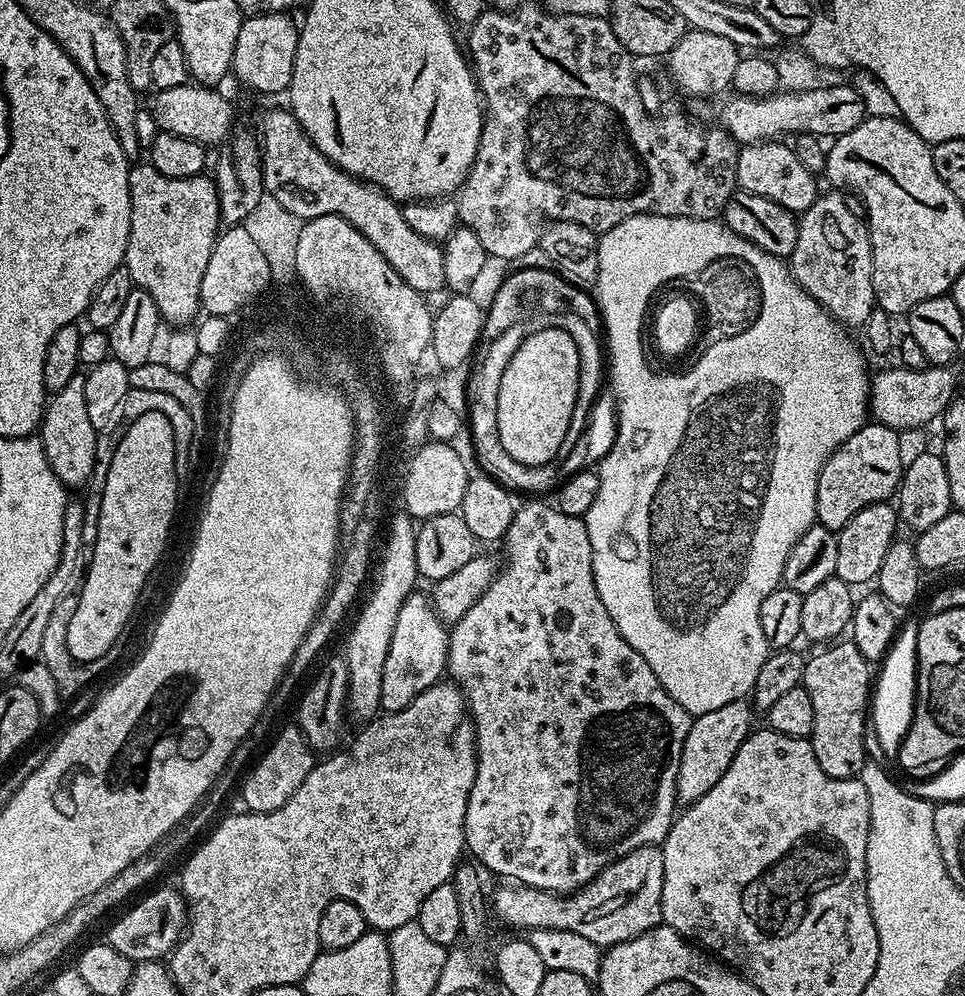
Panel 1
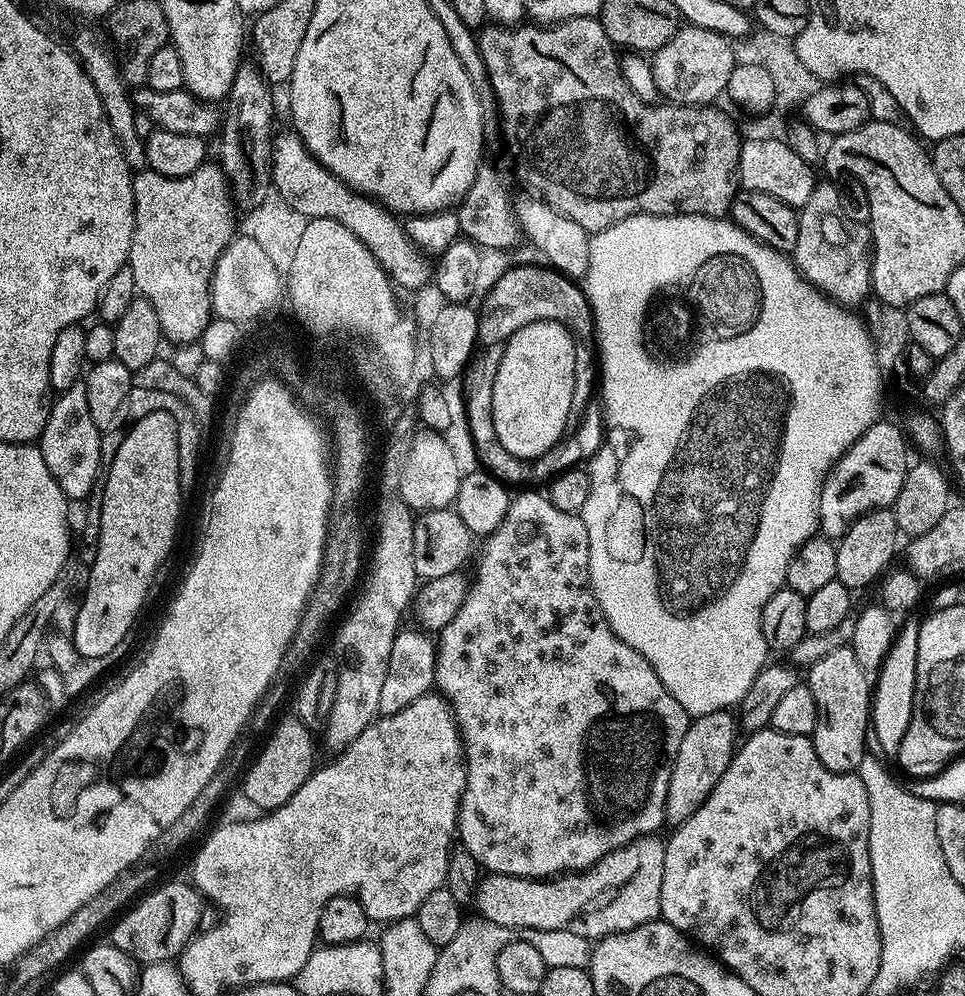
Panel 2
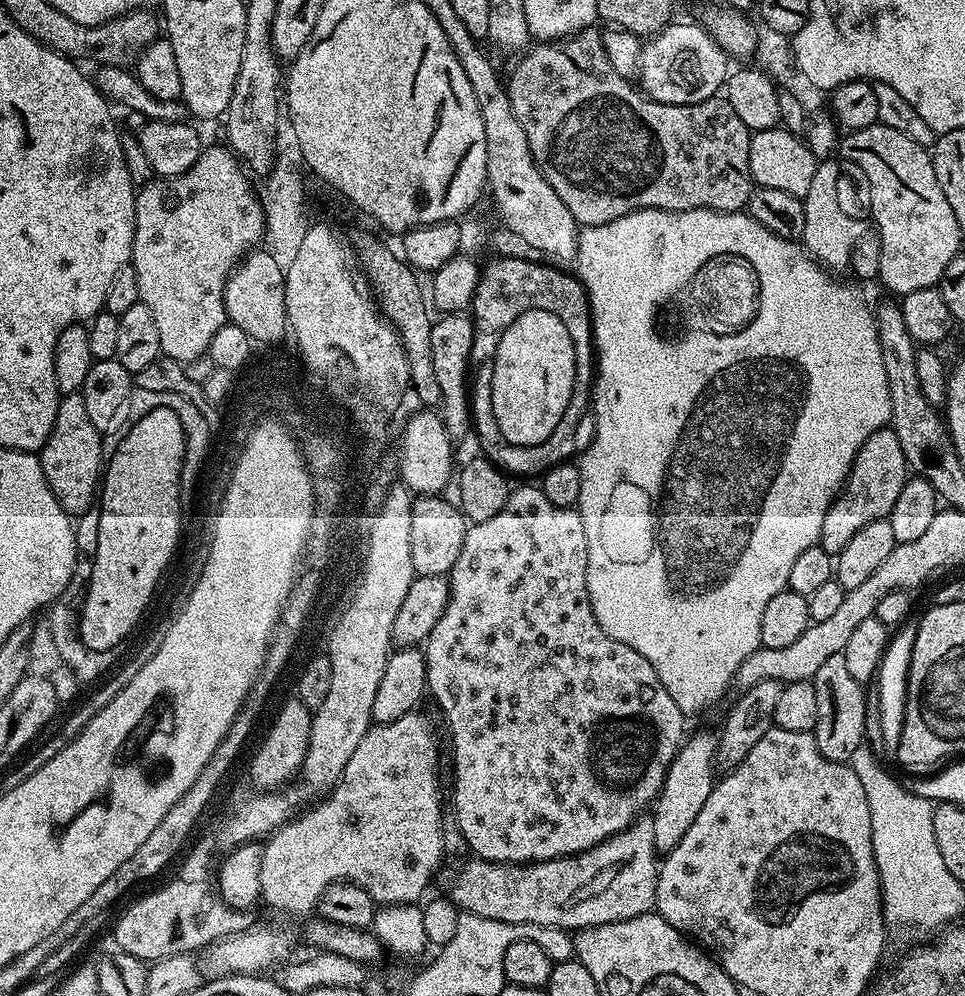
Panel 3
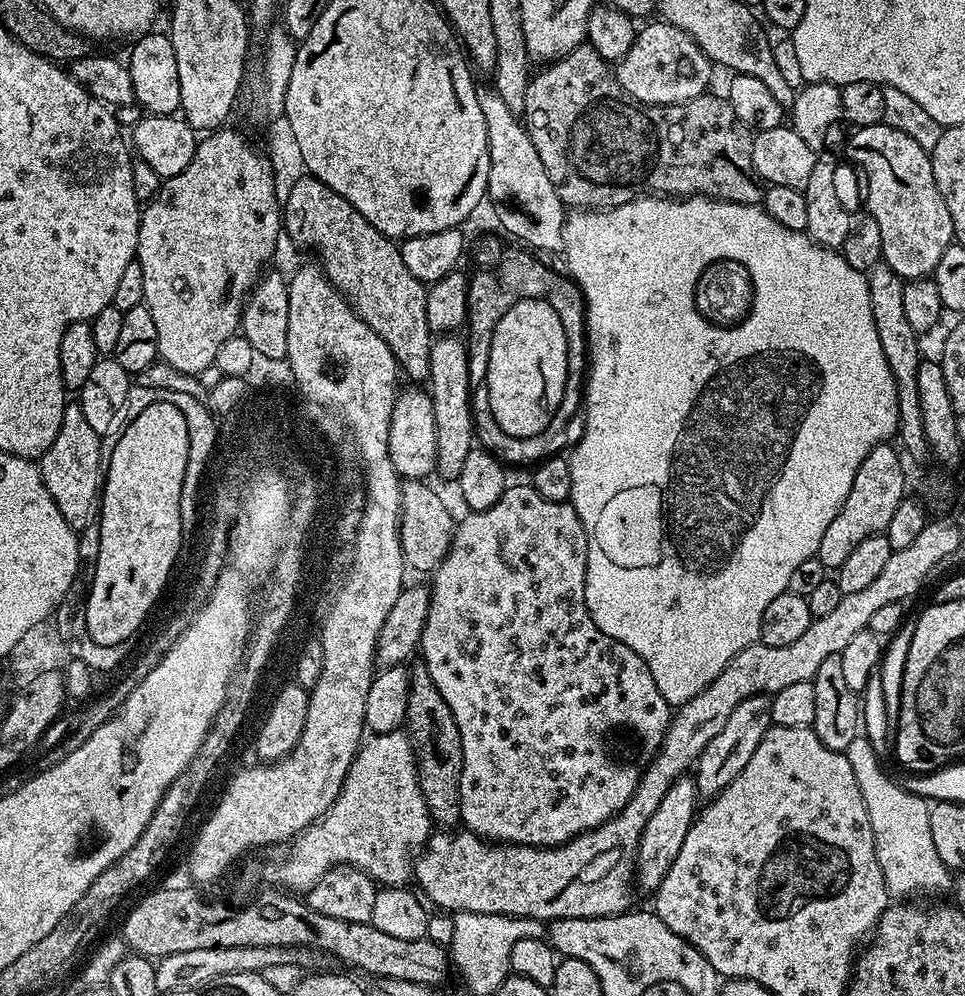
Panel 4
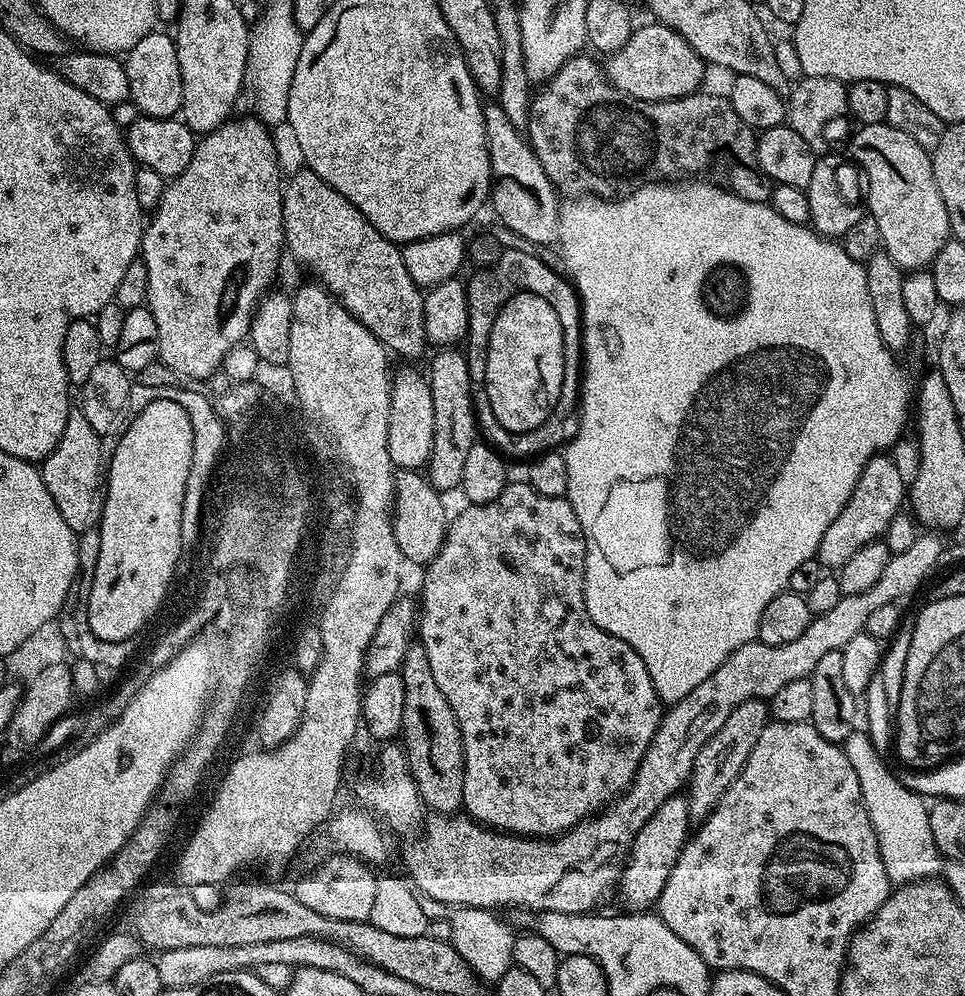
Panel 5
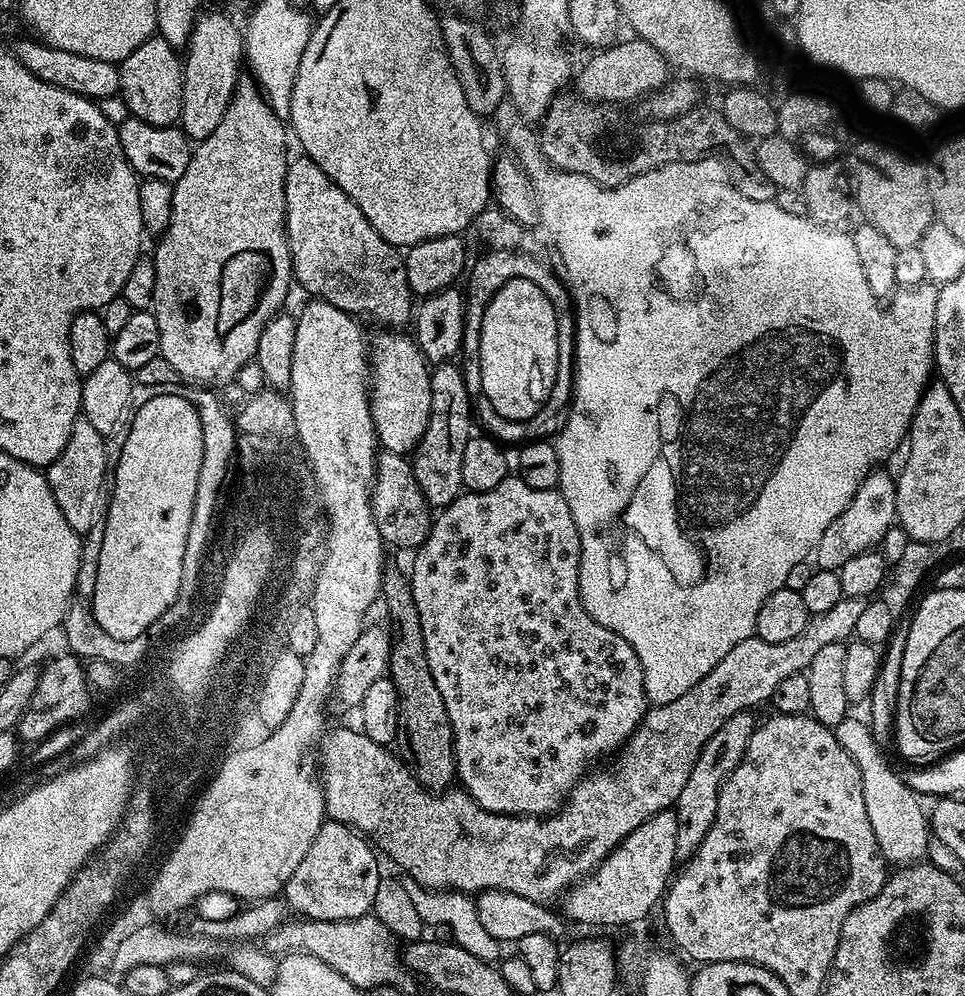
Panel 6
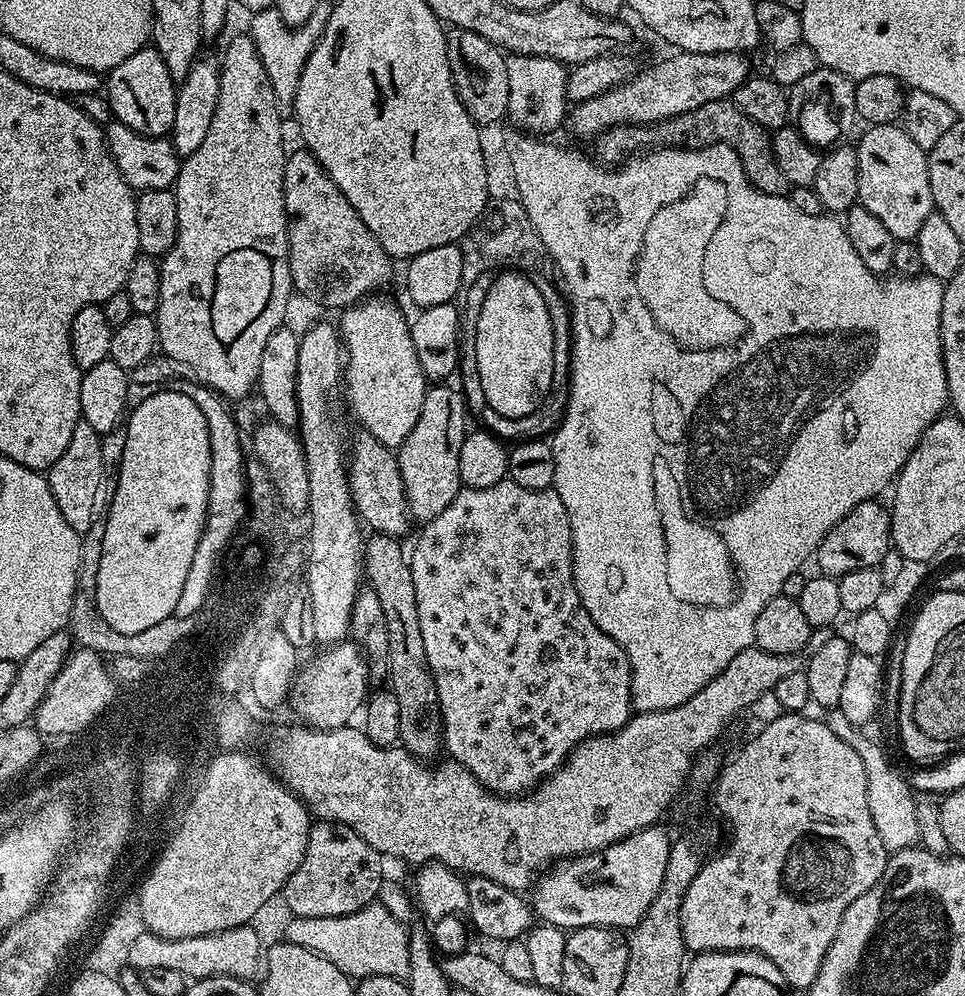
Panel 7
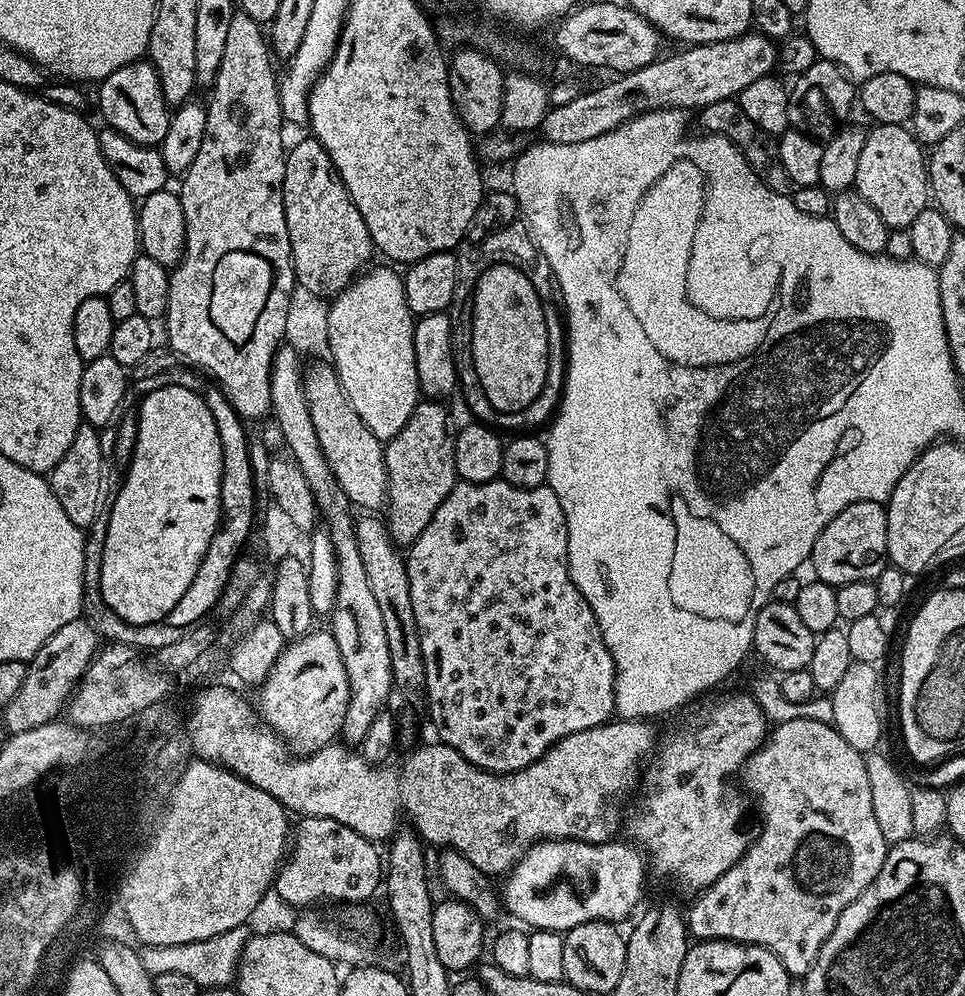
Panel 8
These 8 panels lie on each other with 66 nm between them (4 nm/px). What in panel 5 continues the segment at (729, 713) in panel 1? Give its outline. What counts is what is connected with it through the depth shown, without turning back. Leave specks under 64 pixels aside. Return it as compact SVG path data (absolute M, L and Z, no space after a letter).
M680 794L671 796L669 800L662 802L662 806L658 806L658 810L654 810L650 822L646 822L638 838L634 838L630 859L621 871L618 881L618 889L620 888L620 896L624 899L625 909L648 910L659 901L666 886L666 878L670 878L670 870L674 870L680 852L689 839L688 801Z

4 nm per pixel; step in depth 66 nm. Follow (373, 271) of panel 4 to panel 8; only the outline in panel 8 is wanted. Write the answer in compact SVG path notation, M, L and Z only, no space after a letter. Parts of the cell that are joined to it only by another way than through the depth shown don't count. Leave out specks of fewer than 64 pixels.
M307 139L298 141L293 148L291 145L284 158L286 230L290 234L292 265L296 271L297 285L311 294L334 298L373 263L374 245L370 238L370 230L366 230L366 222L362 222L362 214L358 214L358 206L354 206L334 162L316 139Z

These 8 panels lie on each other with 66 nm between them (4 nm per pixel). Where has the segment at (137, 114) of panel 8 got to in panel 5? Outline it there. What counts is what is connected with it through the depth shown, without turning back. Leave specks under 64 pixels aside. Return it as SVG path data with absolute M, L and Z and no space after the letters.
M153 30L123 57L128 83L128 95L145 116L175 117L181 111L182 70L178 66L175 39L161 30Z

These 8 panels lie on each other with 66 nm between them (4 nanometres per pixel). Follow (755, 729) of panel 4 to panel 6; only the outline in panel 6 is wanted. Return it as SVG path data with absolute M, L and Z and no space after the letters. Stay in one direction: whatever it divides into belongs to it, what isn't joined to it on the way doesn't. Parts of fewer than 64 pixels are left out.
M746 711L726 718L726 722L718 726L714 738L710 738L710 742L702 746L702 754L698 754L698 762L694 762L694 770L690 770L690 778L686 778L686 786L682 786L682 794L678 794L674 805L678 822L677 861L687 862L691 859L698 846L702 846L702 838L706 838L710 826L714 826L714 818L718 814L720 785L726 782L726 778L736 769L738 762L742 762L746 746L750 746L750 738L756 729L758 720L752 715L751 711Z

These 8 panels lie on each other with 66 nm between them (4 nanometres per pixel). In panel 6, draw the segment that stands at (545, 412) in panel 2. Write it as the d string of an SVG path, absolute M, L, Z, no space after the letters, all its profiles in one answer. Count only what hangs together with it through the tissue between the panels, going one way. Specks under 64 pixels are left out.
M514 278L502 286L491 298L482 316L481 350L481 390L494 411L505 420L529 420L542 410L550 398L555 375L558 374L558 340L562 337L562 325L555 320L554 307L546 294L525 278Z

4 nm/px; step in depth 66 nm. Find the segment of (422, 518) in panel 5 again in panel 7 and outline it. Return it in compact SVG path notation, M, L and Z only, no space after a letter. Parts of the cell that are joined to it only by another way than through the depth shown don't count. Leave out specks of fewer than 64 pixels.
M357 432L357 436L352 440L352 448L350 444L350 455L346 460L348 489L352 492L353 509L367 527L368 524L372 527L373 533L404 538L408 532L410 517L396 452L378 442L378 438L374 438L369 432Z

